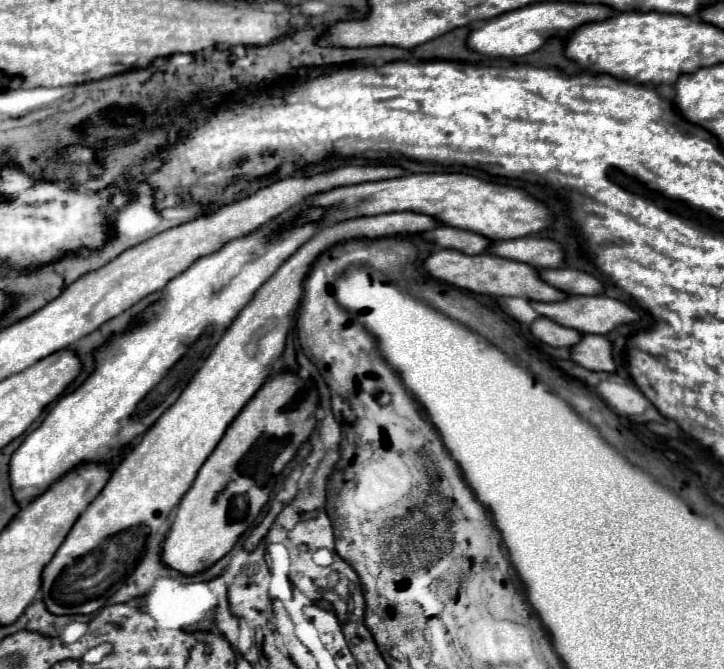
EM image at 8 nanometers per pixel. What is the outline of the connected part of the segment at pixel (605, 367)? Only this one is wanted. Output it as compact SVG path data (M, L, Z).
M581 336L581 340L569 348L571 360L579 366L595 372L615 372L611 356L611 344L605 336Z

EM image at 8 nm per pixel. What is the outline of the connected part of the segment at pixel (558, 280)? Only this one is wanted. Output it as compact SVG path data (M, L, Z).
M549 268L549 270L537 270L537 272L539 272L539 278L543 278L547 284L551 284L553 288L565 294L601 294L603 292L601 282L581 270Z

